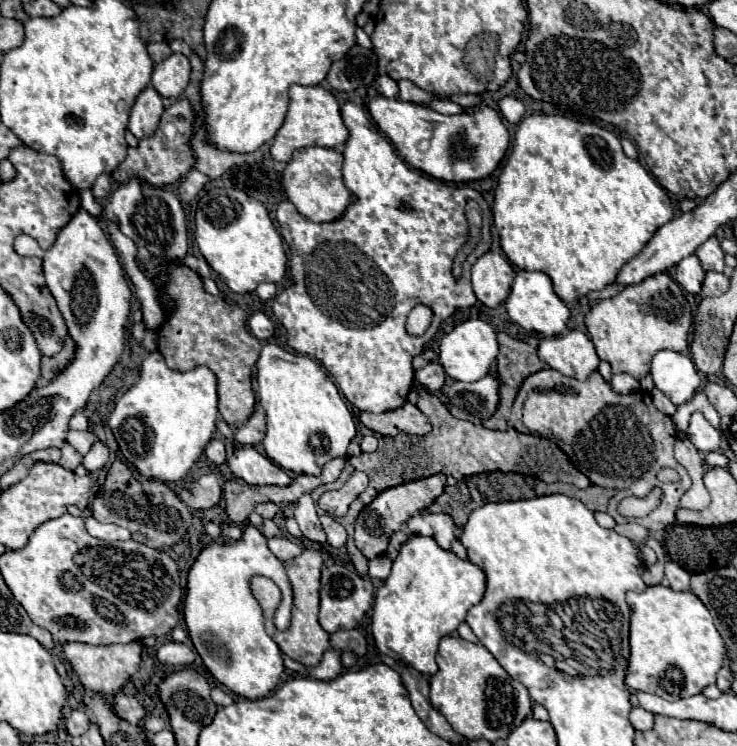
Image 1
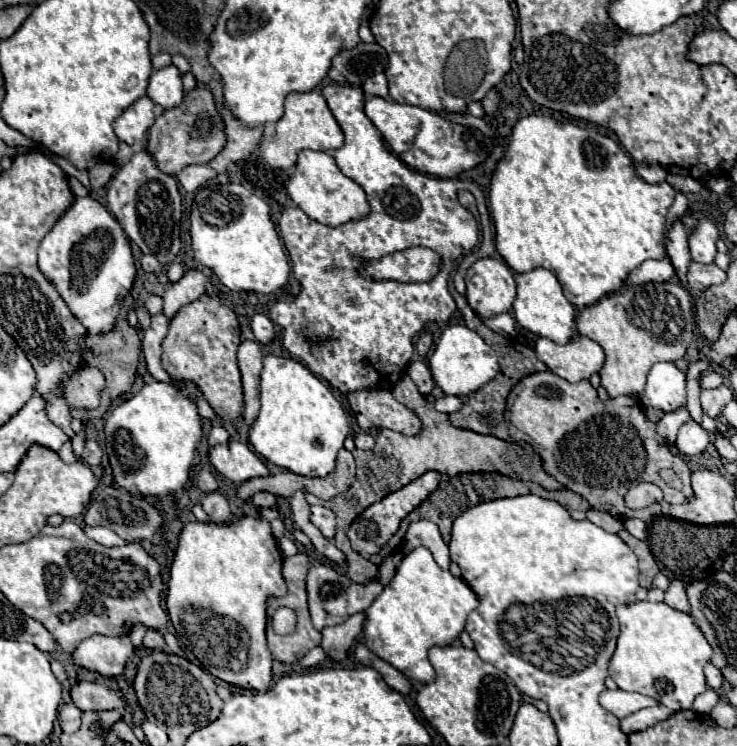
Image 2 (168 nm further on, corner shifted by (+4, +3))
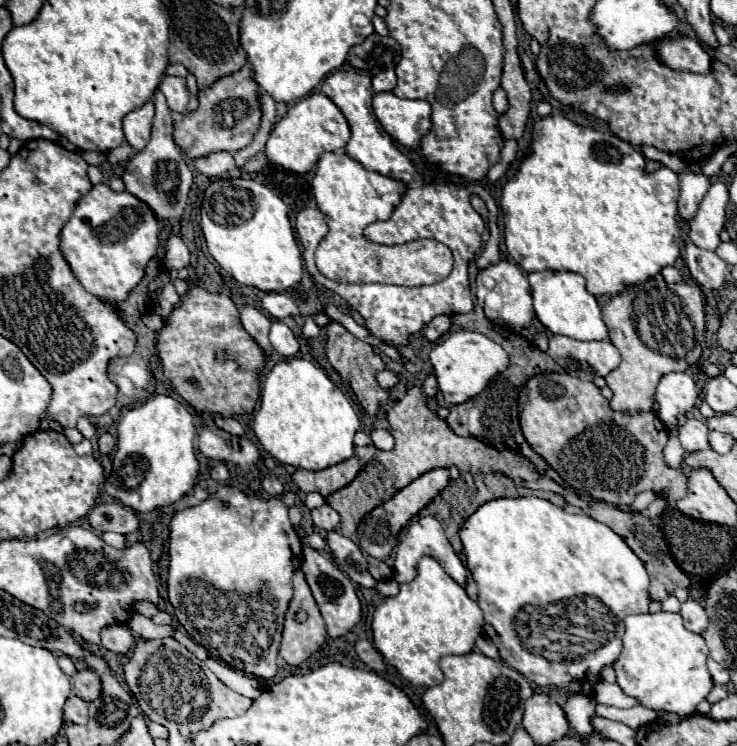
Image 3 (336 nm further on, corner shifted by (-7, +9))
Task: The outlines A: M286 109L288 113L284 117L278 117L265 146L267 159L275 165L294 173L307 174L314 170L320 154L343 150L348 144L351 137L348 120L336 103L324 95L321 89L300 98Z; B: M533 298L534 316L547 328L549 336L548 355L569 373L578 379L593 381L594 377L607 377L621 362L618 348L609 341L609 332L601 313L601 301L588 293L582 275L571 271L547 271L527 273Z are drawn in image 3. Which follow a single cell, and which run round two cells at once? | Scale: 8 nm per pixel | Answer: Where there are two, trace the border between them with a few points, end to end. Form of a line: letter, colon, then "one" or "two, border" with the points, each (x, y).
A: one
B: two, border (550, 334), (564, 334), (584, 341), (608, 340)

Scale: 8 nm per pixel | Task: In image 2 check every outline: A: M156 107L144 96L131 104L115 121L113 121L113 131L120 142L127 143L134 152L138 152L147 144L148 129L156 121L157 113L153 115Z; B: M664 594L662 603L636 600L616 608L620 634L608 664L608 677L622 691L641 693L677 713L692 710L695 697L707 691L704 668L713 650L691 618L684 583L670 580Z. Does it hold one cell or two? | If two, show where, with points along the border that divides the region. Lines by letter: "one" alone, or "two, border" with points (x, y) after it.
A: one
B: two, border (664, 602), (676, 610), (688, 613)

